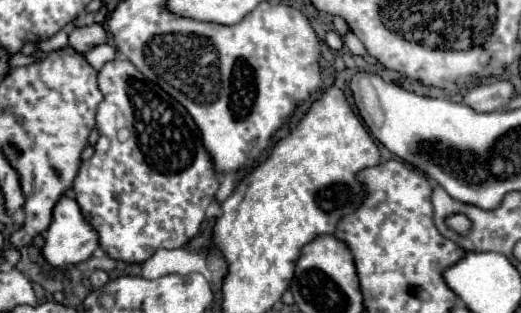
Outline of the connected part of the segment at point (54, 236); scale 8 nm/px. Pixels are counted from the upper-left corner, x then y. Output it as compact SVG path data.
M66 195L58 199L58 203L52 209L52 223L44 237L42 257L50 269L64 269L68 265L76 265L80 261L86 261L92 251L98 247L98 233L92 229L92 225L84 219L78 203Z

